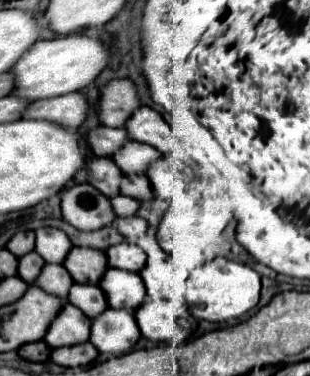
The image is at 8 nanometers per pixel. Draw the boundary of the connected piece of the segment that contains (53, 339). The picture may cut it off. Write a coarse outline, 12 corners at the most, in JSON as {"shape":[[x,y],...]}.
{"shape":[[67,303],[51,323],[45,343],[51,349],[89,339],[91,319]]}

